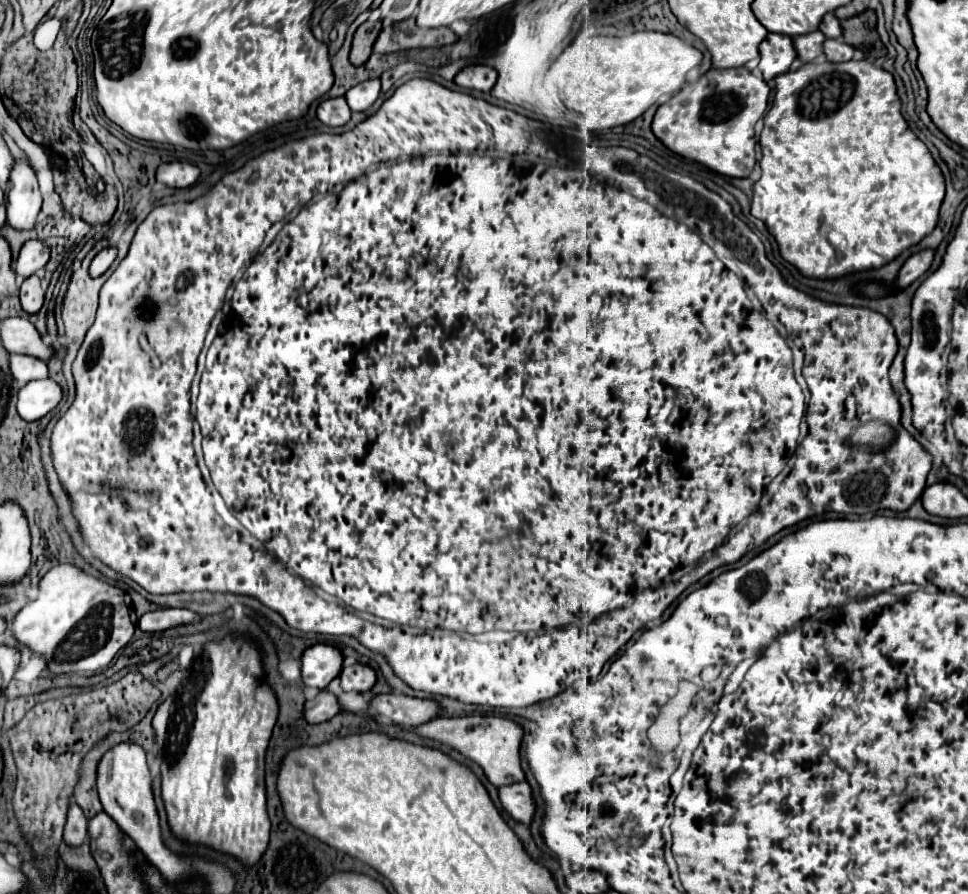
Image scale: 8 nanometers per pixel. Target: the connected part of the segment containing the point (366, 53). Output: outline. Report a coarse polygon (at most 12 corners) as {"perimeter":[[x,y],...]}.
{"perimeter":[[380,21],[362,23],[352,41],[350,63],[364,65],[380,33]]}

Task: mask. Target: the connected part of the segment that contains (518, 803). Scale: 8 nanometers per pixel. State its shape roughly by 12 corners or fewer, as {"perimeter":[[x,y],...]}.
{"perimeter":[[526,781],[498,787],[502,807],[528,825],[534,801]]}

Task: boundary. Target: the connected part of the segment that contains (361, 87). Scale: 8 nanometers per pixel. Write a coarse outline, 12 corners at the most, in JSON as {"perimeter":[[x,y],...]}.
{"perimeter":[[380,79],[352,87],[344,97],[352,111],[366,111],[380,95]]}

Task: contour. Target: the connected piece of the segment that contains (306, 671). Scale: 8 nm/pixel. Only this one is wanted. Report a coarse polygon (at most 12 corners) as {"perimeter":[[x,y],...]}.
{"perimeter":[[332,645],[302,655],[302,683],[326,689],[338,677],[342,655]]}

